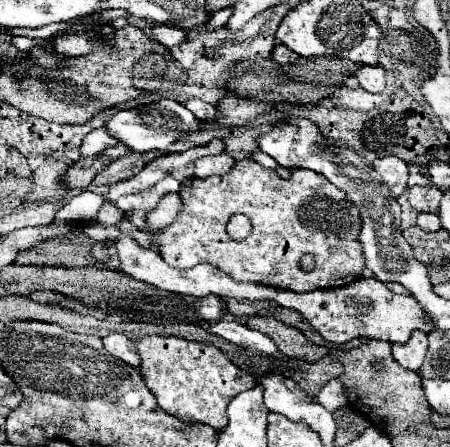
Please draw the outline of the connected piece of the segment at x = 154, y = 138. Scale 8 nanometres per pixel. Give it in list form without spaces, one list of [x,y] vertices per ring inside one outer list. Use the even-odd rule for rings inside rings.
[[[160,99],[156,103],[120,111],[106,119],[106,129],[118,137],[124,145],[128,145],[136,153],[148,153],[148,151],[166,151],[172,143],[176,143],[180,137],[202,129],[202,121],[194,117],[192,111],[188,111],[182,103],[172,101],[172,99]]]

